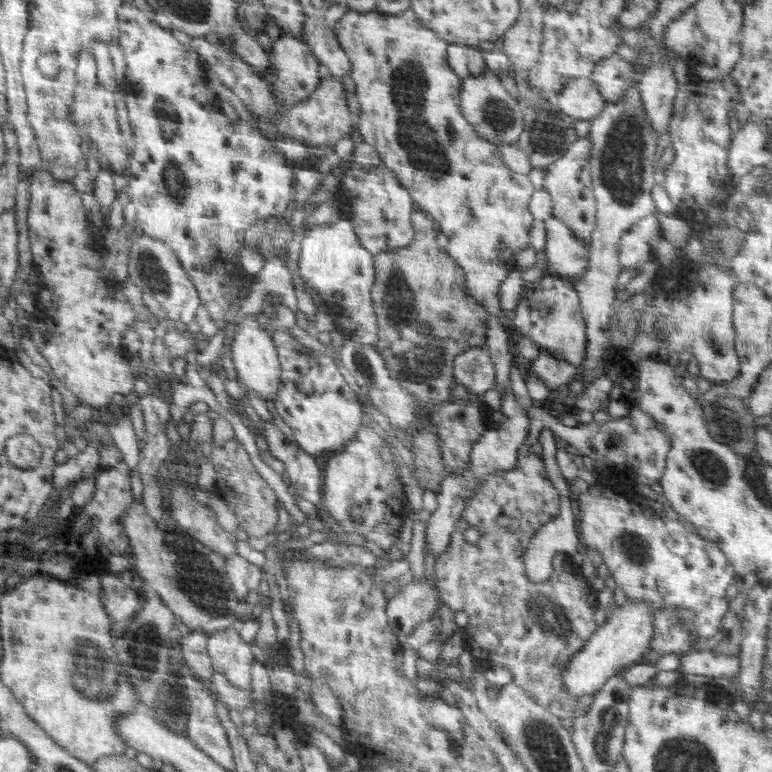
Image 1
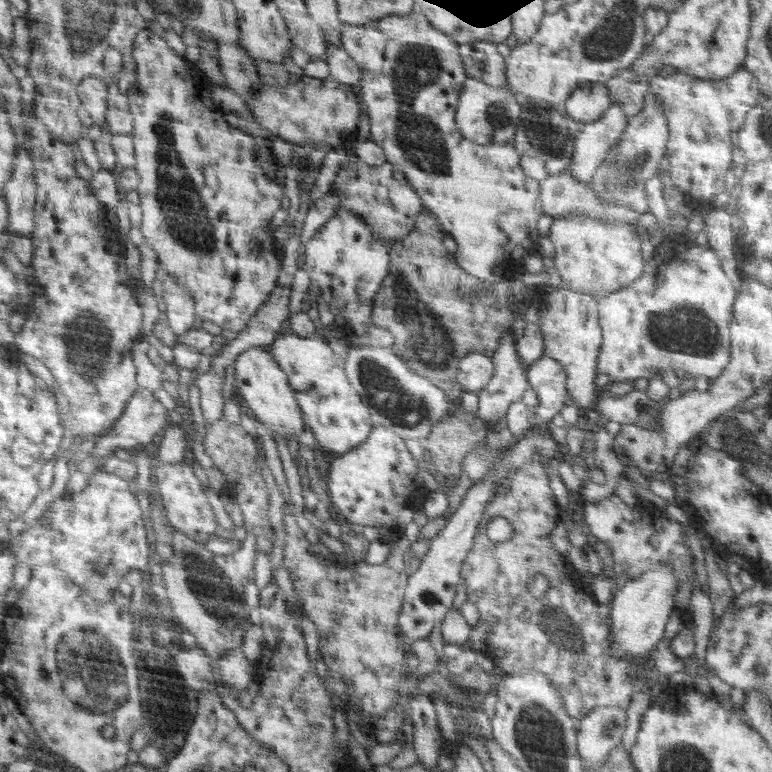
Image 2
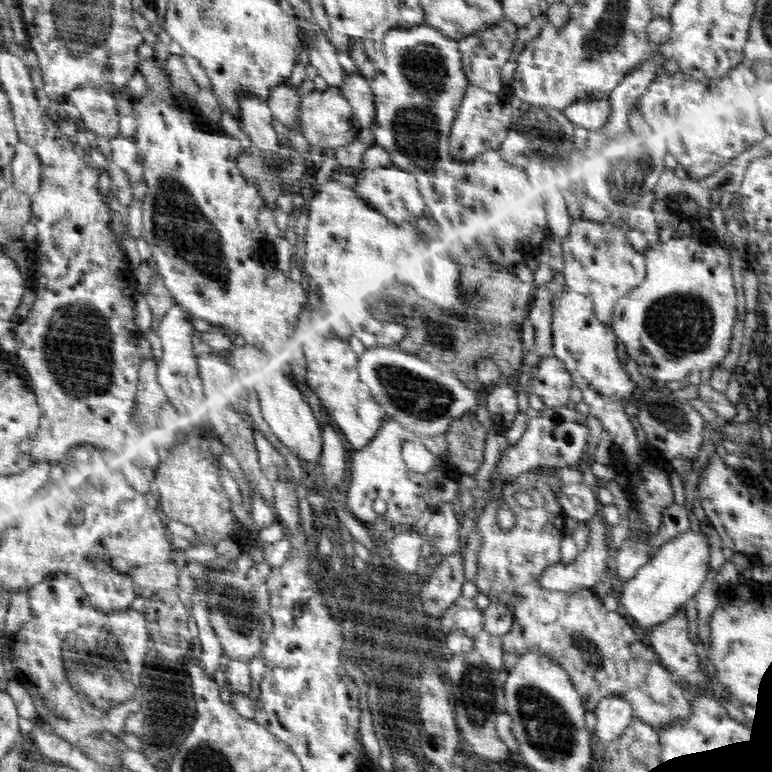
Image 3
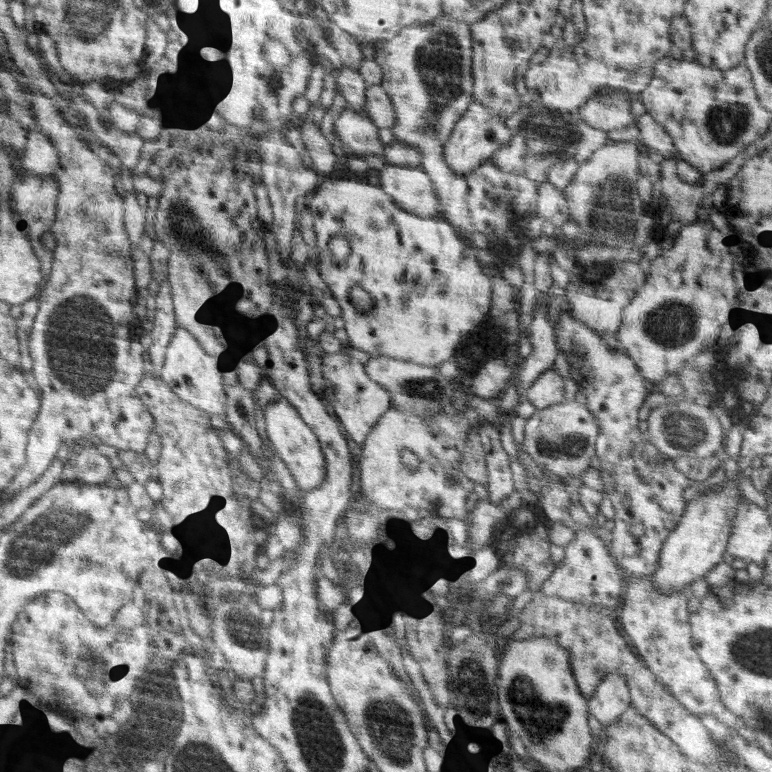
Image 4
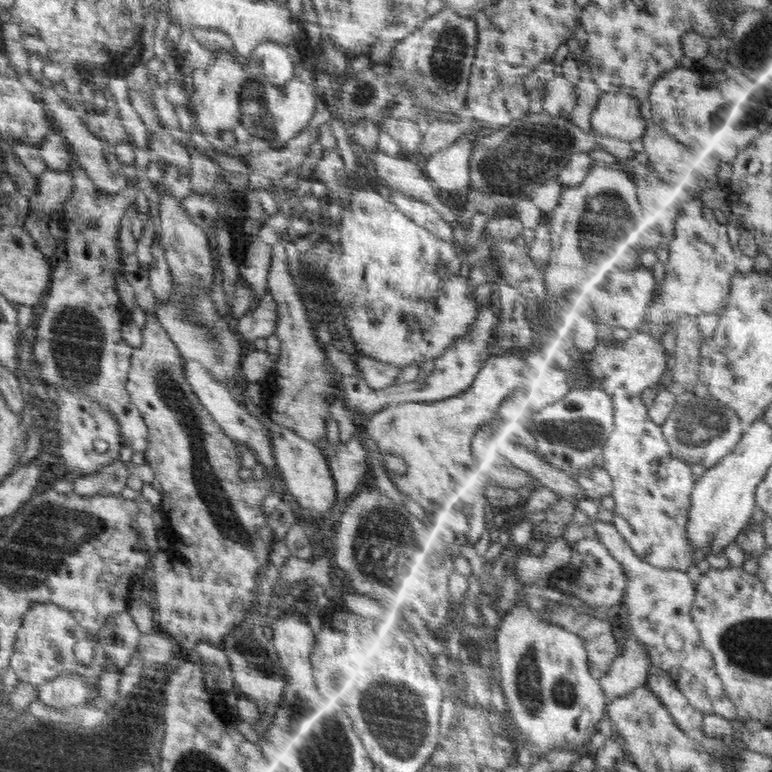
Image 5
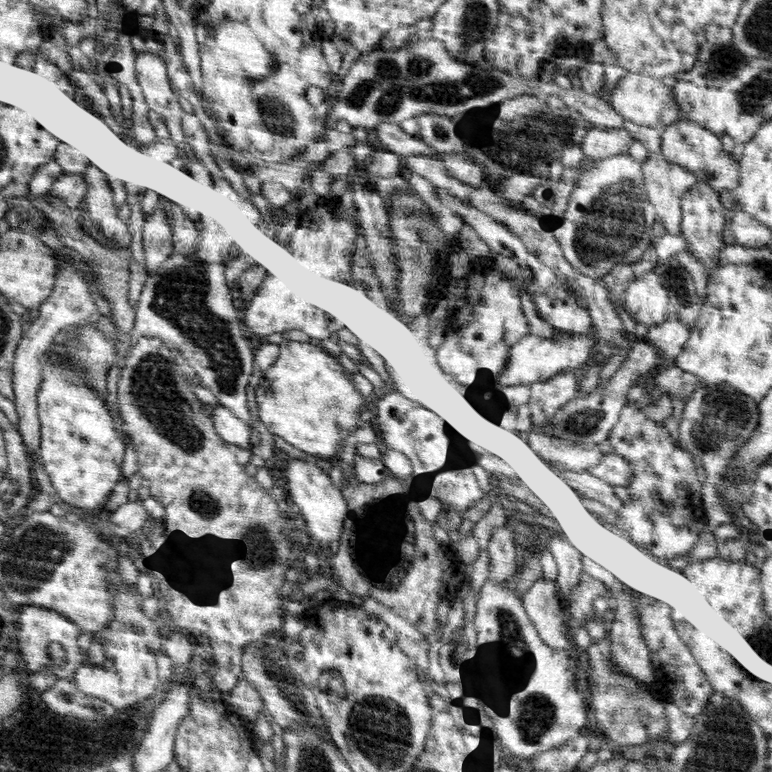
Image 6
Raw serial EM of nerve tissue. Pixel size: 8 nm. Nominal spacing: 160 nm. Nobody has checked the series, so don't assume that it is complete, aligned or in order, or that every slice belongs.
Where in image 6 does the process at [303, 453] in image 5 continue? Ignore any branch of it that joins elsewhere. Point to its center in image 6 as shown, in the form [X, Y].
[322, 505]

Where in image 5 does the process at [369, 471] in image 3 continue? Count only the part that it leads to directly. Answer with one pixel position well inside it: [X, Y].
[434, 438]

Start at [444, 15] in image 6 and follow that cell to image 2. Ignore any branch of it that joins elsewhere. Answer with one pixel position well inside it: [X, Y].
[412, 77]

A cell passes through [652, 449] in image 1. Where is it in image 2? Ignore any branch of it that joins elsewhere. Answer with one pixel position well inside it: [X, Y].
[763, 324]

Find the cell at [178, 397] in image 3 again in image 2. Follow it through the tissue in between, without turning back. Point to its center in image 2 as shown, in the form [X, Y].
[181, 317]

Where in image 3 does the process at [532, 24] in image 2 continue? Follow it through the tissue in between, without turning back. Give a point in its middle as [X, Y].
[522, 3]

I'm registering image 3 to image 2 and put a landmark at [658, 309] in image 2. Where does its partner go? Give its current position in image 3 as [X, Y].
[664, 306]

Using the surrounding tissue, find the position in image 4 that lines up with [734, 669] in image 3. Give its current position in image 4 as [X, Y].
[728, 672]

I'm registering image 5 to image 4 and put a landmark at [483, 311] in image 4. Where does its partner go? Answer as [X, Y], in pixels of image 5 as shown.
[479, 317]

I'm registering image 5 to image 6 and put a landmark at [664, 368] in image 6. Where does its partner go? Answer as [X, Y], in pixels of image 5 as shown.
[657, 376]

